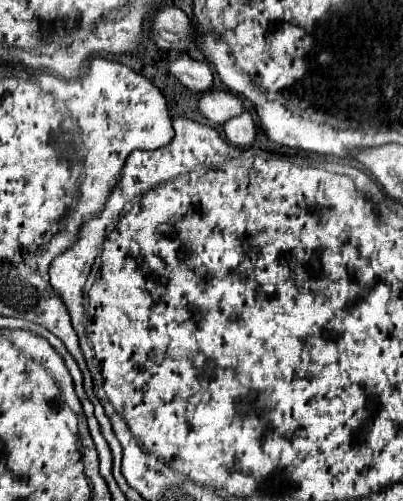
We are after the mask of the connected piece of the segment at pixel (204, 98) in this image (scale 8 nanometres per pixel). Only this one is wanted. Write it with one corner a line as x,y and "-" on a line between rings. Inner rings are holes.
211,88
199,94
199,110
213,124
225,124
233,116
239,116
239,112
245,112
245,106
235,94

